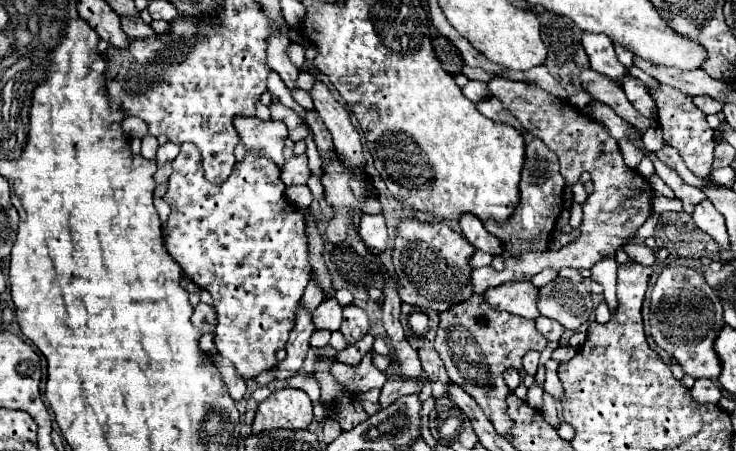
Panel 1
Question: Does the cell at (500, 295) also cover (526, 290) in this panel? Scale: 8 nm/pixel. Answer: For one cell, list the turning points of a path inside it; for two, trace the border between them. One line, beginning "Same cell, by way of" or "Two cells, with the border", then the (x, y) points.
Same cell, by way of (512, 290)

